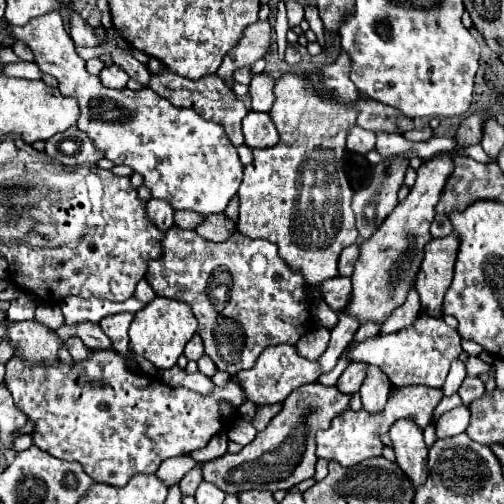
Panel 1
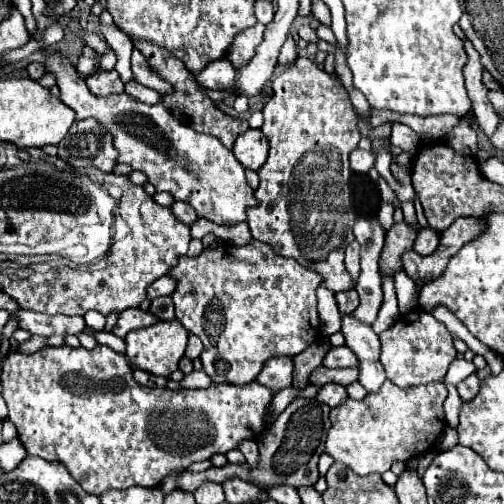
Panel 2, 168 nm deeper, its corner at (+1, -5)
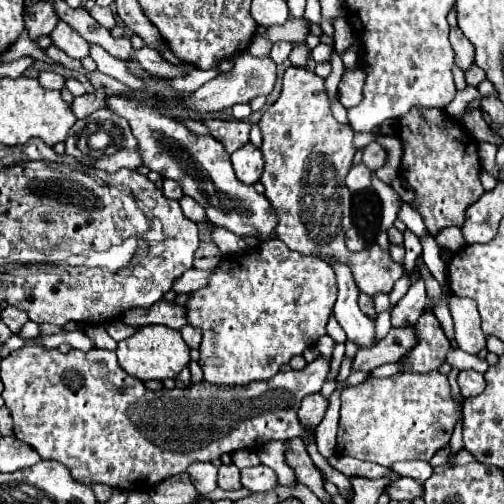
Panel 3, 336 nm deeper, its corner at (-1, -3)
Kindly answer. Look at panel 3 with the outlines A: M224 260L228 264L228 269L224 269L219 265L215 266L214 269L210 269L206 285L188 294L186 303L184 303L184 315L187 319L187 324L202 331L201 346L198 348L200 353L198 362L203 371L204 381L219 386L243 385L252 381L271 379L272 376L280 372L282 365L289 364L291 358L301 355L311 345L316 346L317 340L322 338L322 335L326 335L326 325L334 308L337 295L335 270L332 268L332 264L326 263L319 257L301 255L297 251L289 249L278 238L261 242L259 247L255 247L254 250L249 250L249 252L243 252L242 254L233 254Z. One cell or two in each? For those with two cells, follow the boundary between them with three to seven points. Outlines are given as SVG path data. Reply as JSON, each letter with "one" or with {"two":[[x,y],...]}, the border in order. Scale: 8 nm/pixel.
{"A":"one"}

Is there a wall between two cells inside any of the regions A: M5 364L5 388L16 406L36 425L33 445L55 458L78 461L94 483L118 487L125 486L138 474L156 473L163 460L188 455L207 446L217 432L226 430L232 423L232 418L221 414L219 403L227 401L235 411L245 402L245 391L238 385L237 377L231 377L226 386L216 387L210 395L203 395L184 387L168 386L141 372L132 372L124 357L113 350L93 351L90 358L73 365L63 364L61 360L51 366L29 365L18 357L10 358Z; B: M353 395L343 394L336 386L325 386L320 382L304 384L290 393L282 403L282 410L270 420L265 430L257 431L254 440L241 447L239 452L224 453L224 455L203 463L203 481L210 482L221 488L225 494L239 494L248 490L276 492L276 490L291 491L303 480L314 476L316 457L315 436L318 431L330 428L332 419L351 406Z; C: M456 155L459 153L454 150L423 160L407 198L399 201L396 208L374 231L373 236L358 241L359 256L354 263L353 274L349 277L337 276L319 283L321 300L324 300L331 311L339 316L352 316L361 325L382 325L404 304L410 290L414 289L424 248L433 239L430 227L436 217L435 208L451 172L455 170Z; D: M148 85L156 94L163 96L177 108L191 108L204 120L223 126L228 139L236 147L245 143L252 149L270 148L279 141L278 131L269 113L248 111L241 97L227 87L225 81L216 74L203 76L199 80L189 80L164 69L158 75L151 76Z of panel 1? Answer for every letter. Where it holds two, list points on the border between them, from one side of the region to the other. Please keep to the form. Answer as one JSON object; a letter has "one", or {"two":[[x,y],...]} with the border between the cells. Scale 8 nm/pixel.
{"A":"one","B":"one","C":{"two":[[349,277],[351,283],[349,300],[336,312]]},"D":{"two":[[249,111],[241,119],[240,124],[245,142]]}}

